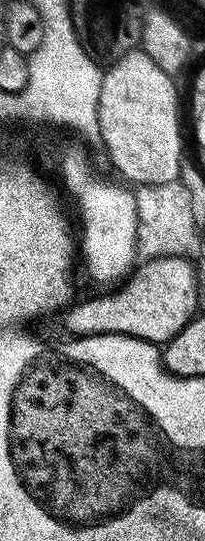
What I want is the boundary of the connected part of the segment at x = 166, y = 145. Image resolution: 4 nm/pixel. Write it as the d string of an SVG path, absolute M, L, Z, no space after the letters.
M140 48L123 54L103 71L102 88L98 92L99 141L104 142L104 150L113 168L125 183L158 185L180 177L180 163L185 157L184 142L180 139L180 102L176 99L176 86L172 82L175 82L173 75L162 72L162 68L158 68L158 64L154 64L154 60L150 60Z

